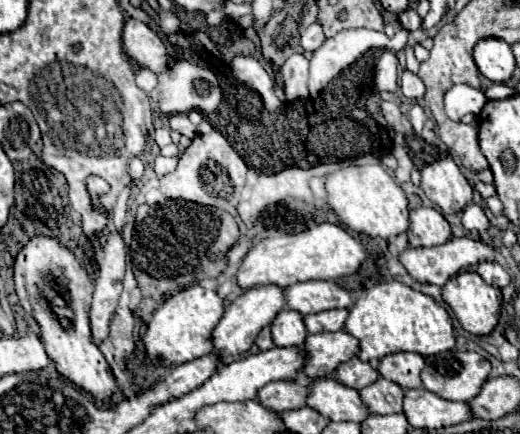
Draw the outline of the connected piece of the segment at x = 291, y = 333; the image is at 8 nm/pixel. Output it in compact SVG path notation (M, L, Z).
M282 310L272 322L272 338L276 346L302 346L308 332L302 320L302 314L296 310Z

